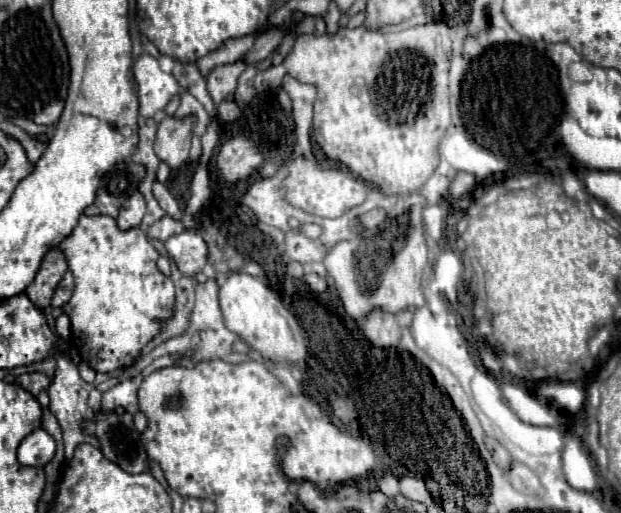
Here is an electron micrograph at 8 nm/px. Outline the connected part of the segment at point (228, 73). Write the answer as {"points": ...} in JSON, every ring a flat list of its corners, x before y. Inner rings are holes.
{"points":[[239,59,231,65,221,65,219,69,213,69,207,77,207,91,213,99,215,105,219,105,229,93,235,91,237,87,237,79,243,73,243,69,247,67,245,59]]}

